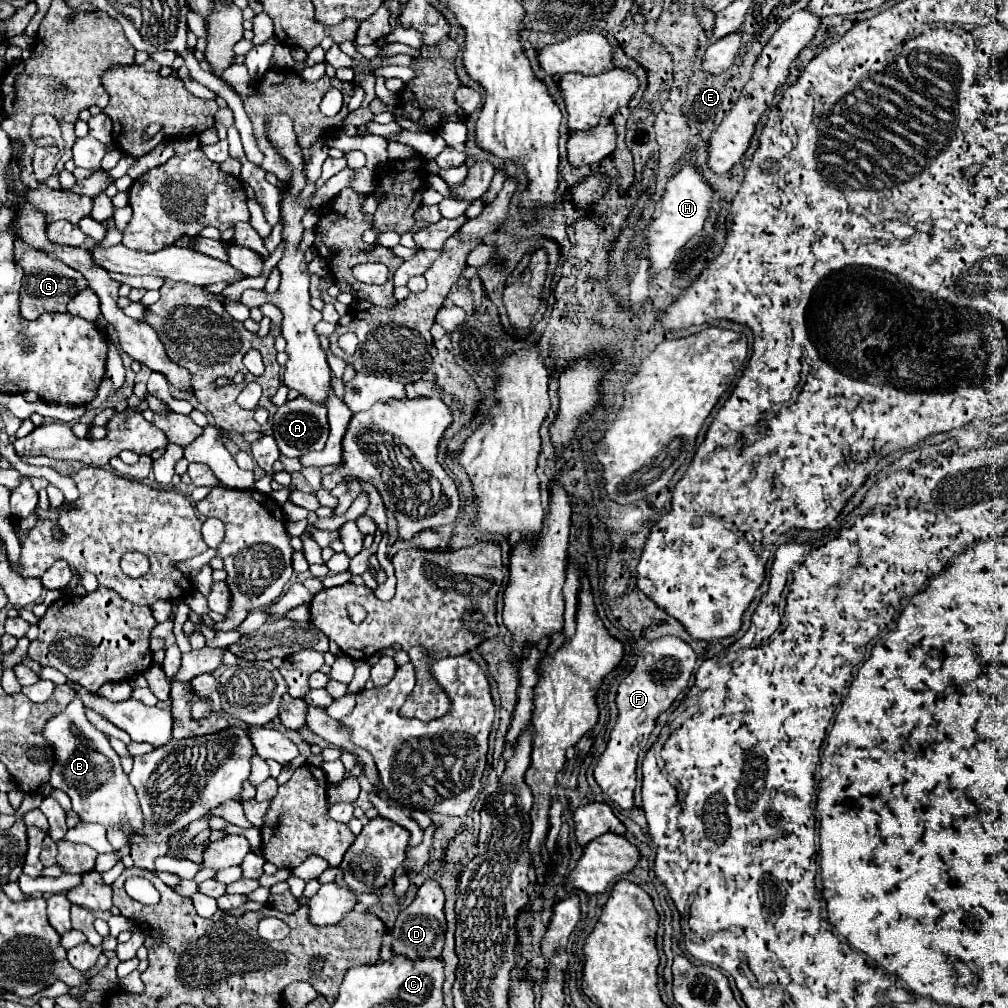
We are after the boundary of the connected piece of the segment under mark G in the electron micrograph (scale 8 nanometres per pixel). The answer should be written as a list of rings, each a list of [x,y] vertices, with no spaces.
[[[14,242],[14,260],[24,270],[22,290],[20,290],[20,310],[24,318],[36,320],[44,312],[66,312],[68,300],[72,300],[78,292],[88,288],[88,280],[84,280],[78,270],[72,270],[60,260],[48,258],[44,252],[28,246],[26,242]]]

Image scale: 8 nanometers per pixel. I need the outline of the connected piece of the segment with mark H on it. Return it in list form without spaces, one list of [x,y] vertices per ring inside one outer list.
[[[682,164],[682,168],[676,172],[676,176],[668,182],[666,192],[662,196],[662,216],[652,220],[646,228],[644,242],[648,244],[644,250],[638,252],[638,256],[648,256],[650,266],[660,272],[668,268],[680,248],[686,246],[686,242],[700,234],[704,230],[704,224],[710,216],[710,206],[714,198],[714,186],[704,178],[704,174],[694,164]]]

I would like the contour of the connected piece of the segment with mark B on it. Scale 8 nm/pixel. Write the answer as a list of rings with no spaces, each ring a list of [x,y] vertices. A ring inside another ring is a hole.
[[[74,698],[62,714],[52,718],[52,726],[62,734],[46,734],[48,742],[56,750],[56,764],[50,774],[50,784],[64,790],[72,800],[72,810],[80,816],[80,822],[102,824],[104,828],[120,828],[128,840],[132,832],[142,830],[144,814],[134,786],[122,772],[122,764],[114,748],[104,734],[90,734],[92,724],[84,716],[84,704]]]

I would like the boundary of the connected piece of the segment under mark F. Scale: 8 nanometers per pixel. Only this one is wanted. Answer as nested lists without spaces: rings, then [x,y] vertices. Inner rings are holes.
[[[664,636],[652,640],[644,648],[632,672],[618,686],[618,696],[616,696],[618,722],[610,734],[610,742],[604,754],[600,756],[594,768],[594,778],[602,788],[602,792],[624,810],[634,808],[638,752],[646,746],[658,714],[670,708],[676,696],[688,688],[688,680],[694,670],[694,664],[696,664],[696,652],[684,640],[674,636]]]

